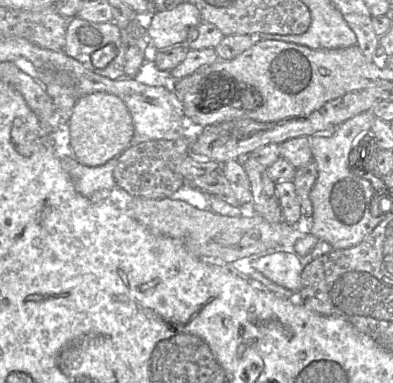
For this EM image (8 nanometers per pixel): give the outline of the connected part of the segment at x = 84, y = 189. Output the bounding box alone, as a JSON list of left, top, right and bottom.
[61,155,118,197]

